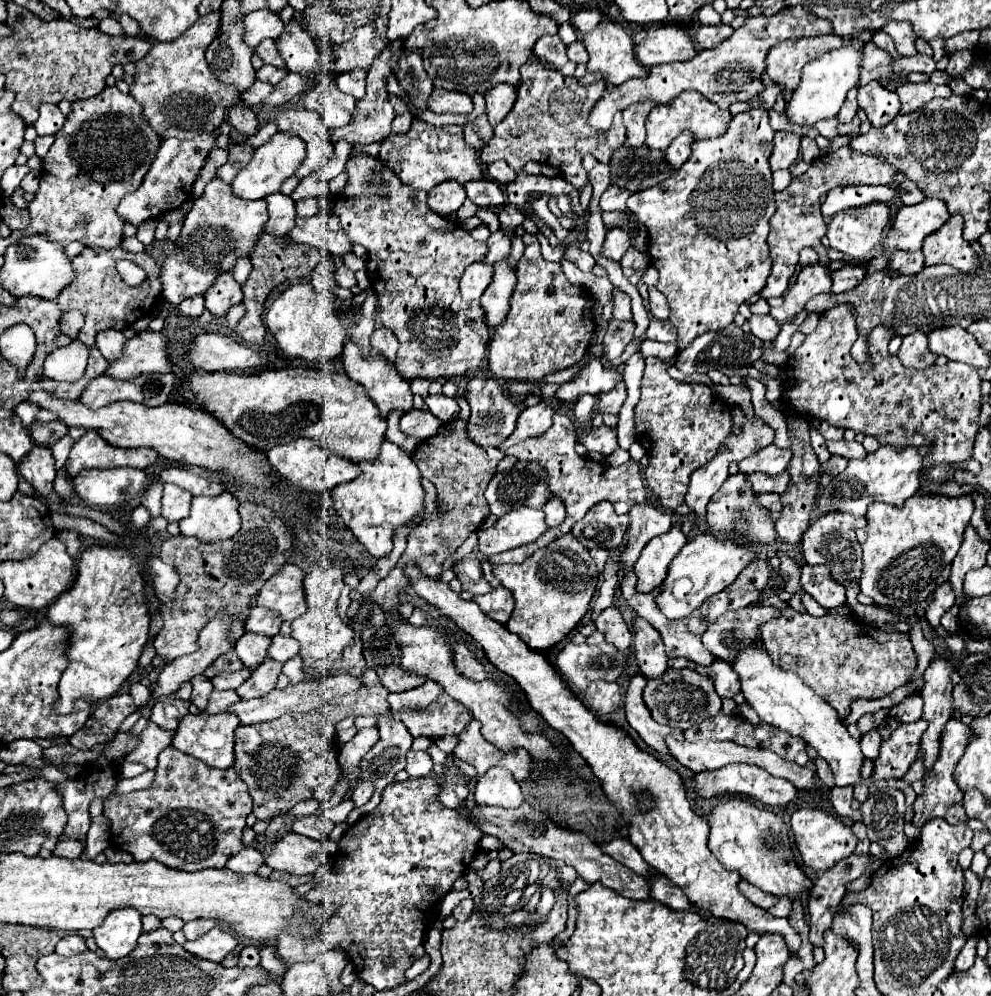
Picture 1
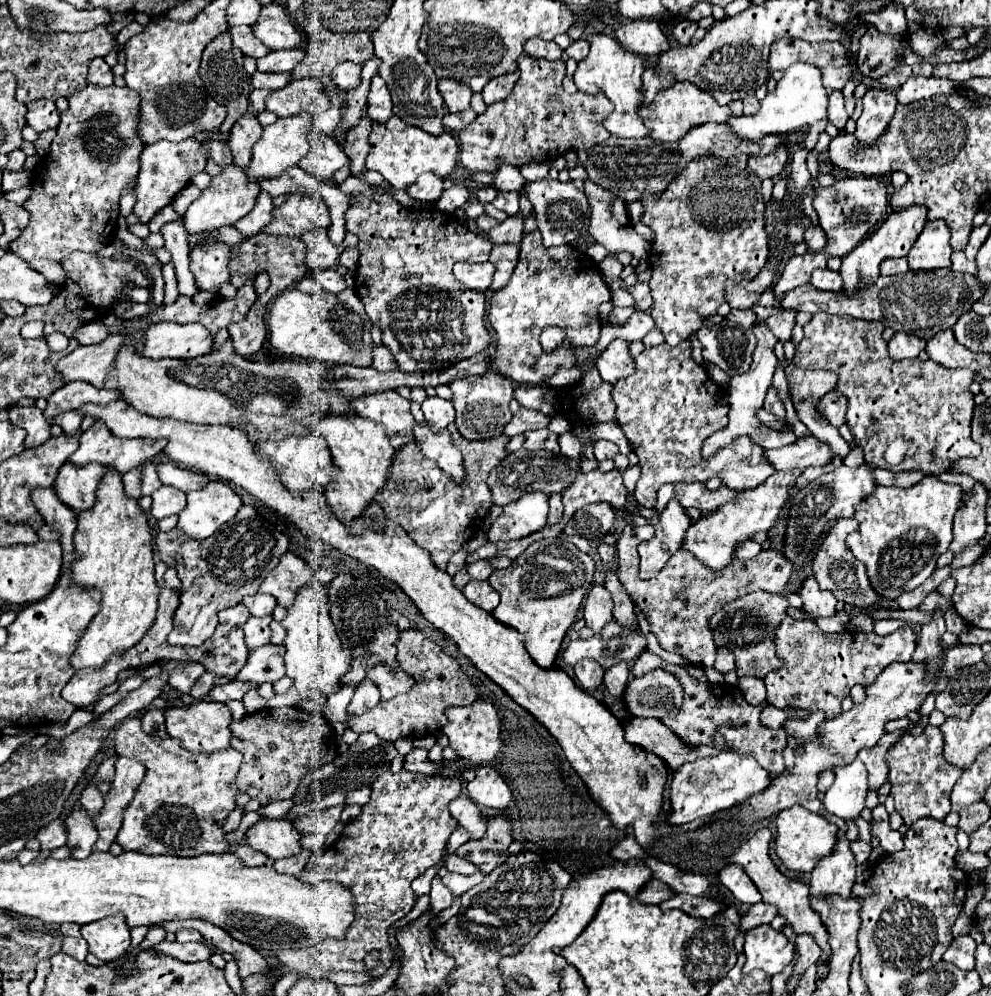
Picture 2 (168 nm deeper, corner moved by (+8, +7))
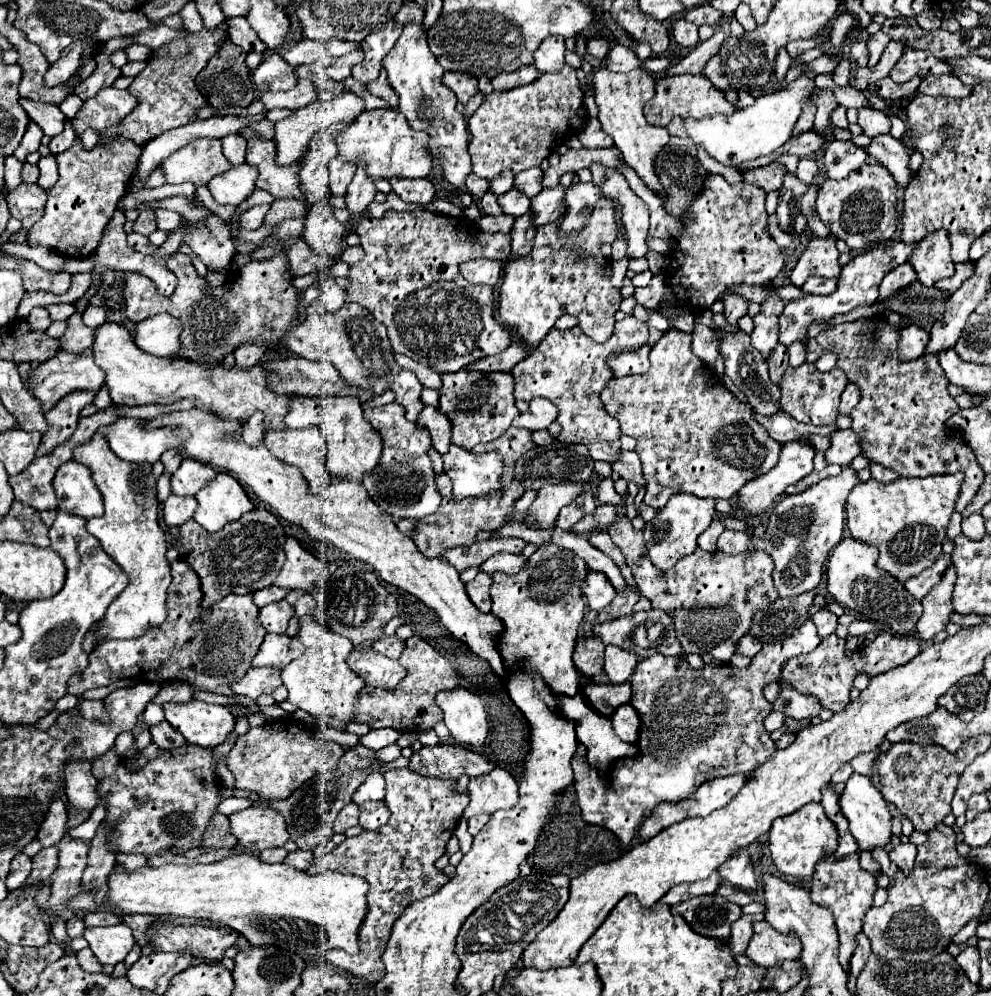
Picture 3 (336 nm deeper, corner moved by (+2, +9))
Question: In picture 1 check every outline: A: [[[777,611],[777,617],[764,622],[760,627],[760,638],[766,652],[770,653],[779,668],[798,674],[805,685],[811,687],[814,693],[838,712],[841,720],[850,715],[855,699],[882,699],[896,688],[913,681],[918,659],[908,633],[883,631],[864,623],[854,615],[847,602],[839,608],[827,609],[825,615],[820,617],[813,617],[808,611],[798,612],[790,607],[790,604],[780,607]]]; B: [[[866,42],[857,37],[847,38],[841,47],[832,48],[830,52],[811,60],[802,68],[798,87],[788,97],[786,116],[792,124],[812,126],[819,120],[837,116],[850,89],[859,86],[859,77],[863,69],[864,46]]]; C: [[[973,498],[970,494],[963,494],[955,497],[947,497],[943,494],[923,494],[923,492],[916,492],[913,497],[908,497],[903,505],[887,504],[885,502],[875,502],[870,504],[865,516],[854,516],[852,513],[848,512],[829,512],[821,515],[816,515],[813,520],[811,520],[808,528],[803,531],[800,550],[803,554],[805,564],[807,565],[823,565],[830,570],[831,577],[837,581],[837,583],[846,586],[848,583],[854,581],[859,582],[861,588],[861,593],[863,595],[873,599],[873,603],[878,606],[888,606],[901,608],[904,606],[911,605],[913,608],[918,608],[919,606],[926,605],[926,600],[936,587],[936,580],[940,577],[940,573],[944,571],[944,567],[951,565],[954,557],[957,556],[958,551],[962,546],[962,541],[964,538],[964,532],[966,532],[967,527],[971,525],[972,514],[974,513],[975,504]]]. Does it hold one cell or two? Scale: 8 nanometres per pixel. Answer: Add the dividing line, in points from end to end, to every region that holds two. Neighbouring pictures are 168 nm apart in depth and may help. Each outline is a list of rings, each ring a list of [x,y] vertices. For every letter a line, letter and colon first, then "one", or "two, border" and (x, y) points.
A: one
B: one
C: two, border (865, 516), (866, 524), (855, 533), (857, 542), (860, 545), (862, 563), (858, 580)

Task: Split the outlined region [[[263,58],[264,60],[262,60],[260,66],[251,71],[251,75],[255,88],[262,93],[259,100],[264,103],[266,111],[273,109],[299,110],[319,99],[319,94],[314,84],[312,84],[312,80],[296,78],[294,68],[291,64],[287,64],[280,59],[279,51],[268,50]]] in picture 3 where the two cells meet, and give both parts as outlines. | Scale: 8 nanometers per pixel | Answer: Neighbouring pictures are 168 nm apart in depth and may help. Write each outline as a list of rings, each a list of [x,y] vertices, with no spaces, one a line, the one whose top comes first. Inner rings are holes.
[[[268,50],[262,63],[251,71],[253,84],[259,92],[279,92],[293,88],[298,83],[291,64],[280,59],[279,51]]]
[[[298,80],[293,88],[279,92],[264,92],[260,99],[266,107],[266,111],[273,109],[288,109],[290,111],[305,108],[311,102],[319,99],[319,94],[312,84],[312,80]]]

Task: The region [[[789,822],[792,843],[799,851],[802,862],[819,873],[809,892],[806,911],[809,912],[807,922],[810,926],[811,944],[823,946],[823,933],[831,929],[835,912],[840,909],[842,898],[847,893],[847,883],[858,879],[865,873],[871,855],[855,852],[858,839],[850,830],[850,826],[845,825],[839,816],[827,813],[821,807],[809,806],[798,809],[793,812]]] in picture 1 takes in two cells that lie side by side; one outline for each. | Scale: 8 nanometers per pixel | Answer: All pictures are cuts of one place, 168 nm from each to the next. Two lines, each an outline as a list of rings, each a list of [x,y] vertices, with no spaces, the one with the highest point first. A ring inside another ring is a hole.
[[[821,807],[798,809],[793,812],[789,822],[792,843],[799,851],[802,862],[818,873],[831,869],[856,850],[858,839],[850,826],[845,825],[839,816],[827,813]]]
[[[857,852],[851,853],[846,859],[838,861],[834,867],[827,869],[819,873],[814,879],[812,890],[809,892],[807,900],[806,911],[809,912],[809,918],[807,920],[810,926],[809,938],[813,946],[823,946],[824,939],[823,933],[827,929],[831,929],[831,922],[834,919],[835,912],[840,909],[842,898],[847,893],[846,885],[850,881],[854,881],[861,877],[868,869],[870,863],[870,854],[858,854]]]

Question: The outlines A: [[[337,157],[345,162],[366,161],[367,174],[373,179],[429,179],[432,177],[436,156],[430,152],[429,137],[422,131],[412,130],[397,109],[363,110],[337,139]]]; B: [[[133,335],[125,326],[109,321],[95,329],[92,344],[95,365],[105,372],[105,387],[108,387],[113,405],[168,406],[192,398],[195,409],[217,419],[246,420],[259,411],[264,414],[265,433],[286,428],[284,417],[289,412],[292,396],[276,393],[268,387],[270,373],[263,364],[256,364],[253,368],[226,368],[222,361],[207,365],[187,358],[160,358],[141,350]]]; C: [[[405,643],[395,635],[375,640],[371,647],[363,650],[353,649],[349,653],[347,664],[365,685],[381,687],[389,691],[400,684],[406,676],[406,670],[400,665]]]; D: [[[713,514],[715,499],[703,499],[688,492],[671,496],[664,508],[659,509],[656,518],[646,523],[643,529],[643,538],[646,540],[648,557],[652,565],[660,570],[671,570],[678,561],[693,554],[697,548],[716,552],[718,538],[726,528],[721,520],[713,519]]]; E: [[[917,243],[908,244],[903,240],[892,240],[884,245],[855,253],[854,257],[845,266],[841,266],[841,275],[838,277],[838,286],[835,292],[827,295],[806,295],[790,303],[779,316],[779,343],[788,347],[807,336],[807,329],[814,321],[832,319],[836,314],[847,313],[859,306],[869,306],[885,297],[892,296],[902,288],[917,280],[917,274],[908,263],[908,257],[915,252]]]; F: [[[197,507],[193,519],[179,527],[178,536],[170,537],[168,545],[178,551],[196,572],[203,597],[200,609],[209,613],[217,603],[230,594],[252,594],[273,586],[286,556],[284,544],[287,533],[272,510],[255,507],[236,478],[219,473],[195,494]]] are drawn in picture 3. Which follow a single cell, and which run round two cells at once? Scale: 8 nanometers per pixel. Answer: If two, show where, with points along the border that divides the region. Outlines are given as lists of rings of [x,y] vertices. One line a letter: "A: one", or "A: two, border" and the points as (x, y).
A: one
B: one
C: two, border (371, 647), (381, 654), (398, 660)
D: two, border (713, 519), (697, 537), (695, 541), (697, 547)
E: two, border (906, 262), (904, 261), (892, 267), (883, 276), (878, 288), (879, 300)
F: two, border (254, 508), (212, 532), (205, 530), (193, 520)

